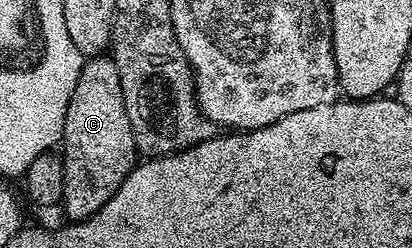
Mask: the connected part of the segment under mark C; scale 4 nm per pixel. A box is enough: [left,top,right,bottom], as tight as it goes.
[60,55,140,221]

